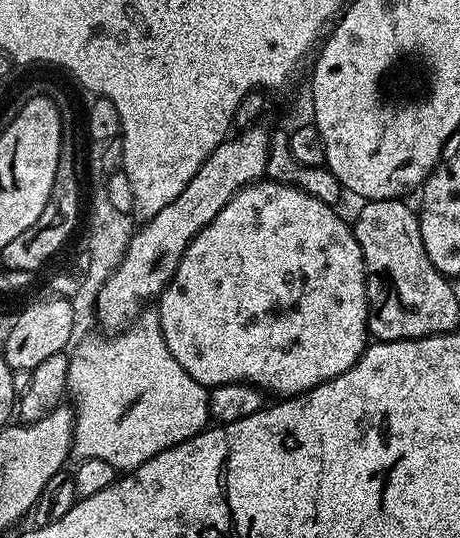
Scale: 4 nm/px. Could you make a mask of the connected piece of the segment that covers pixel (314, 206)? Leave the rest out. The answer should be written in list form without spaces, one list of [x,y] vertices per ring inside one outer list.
[[[262,179],[238,191],[231,199],[231,203],[227,203],[227,207],[223,207],[219,215],[215,215],[215,219],[187,247],[171,283],[159,298],[163,339],[167,339],[167,347],[171,347],[171,355],[179,359],[187,375],[191,375],[200,385],[206,387],[245,381],[249,385],[256,385],[262,391],[268,391],[270,394],[281,393],[277,395],[287,398],[305,393],[308,389],[314,389],[343,375],[343,371],[347,371],[361,358],[370,340],[369,300],[365,286],[363,251],[355,239],[352,224],[348,220],[345,222],[337,212],[334,206],[320,201],[315,195],[298,189],[295,185]]]

